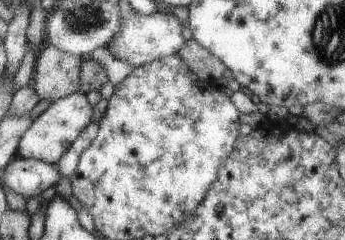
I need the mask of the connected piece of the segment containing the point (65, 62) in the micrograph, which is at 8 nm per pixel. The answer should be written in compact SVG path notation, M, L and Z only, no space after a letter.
M49 44L41 55L36 58L34 63L31 82L39 94L40 99L49 99L53 101L73 95L81 91L81 65L83 60L77 54L70 54L59 49L56 45Z

